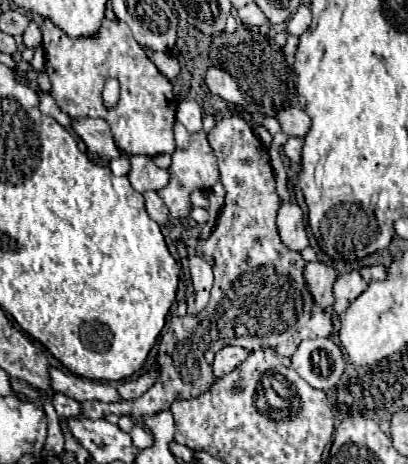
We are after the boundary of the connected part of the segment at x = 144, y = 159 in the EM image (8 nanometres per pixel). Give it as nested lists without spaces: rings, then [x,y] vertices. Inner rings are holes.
[[[127,154],[129,162],[133,162],[131,166],[131,172],[129,172],[129,182],[133,182],[133,188],[137,192],[147,192],[147,190],[161,190],[169,184],[169,170],[167,168],[159,168],[153,158],[149,156],[133,156],[133,154]]]

